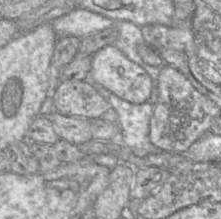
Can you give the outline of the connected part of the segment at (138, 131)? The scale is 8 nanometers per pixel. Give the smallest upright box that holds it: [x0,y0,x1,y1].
[100,89,166,156]

